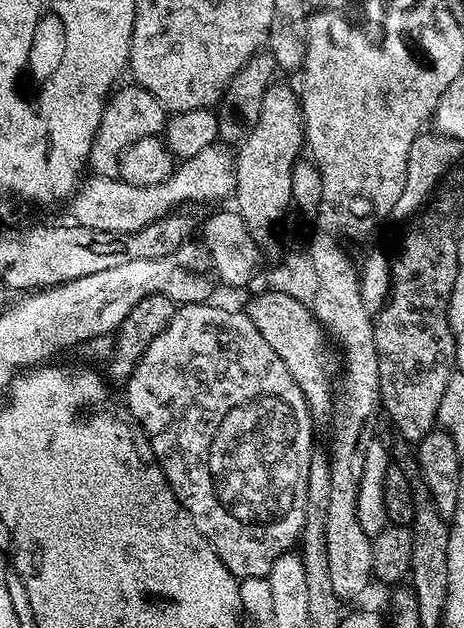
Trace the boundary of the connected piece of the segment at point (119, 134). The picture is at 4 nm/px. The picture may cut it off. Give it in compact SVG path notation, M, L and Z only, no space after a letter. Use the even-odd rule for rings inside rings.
M134 83L116 88L107 98L107 106L101 115L101 123L95 132L93 147L87 156L87 165L90 172L96 177L119 176L119 160L123 153L133 143L146 137L159 137L167 128L168 110L149 91Z

